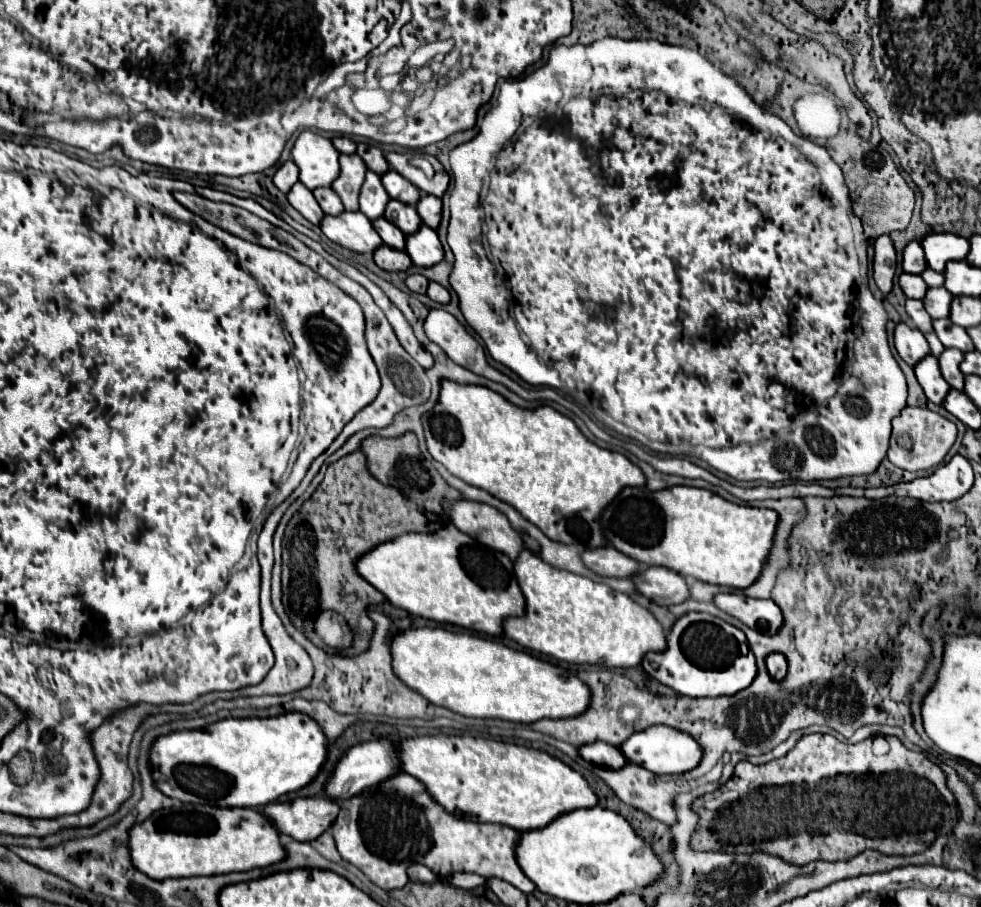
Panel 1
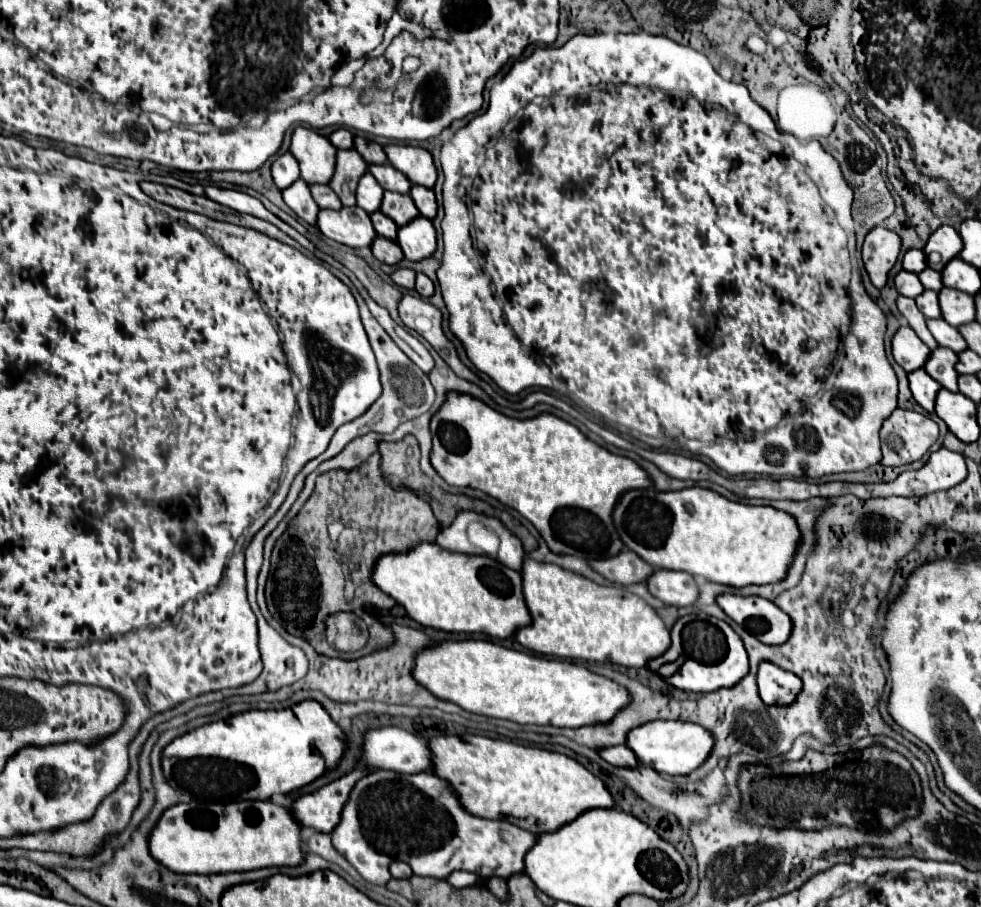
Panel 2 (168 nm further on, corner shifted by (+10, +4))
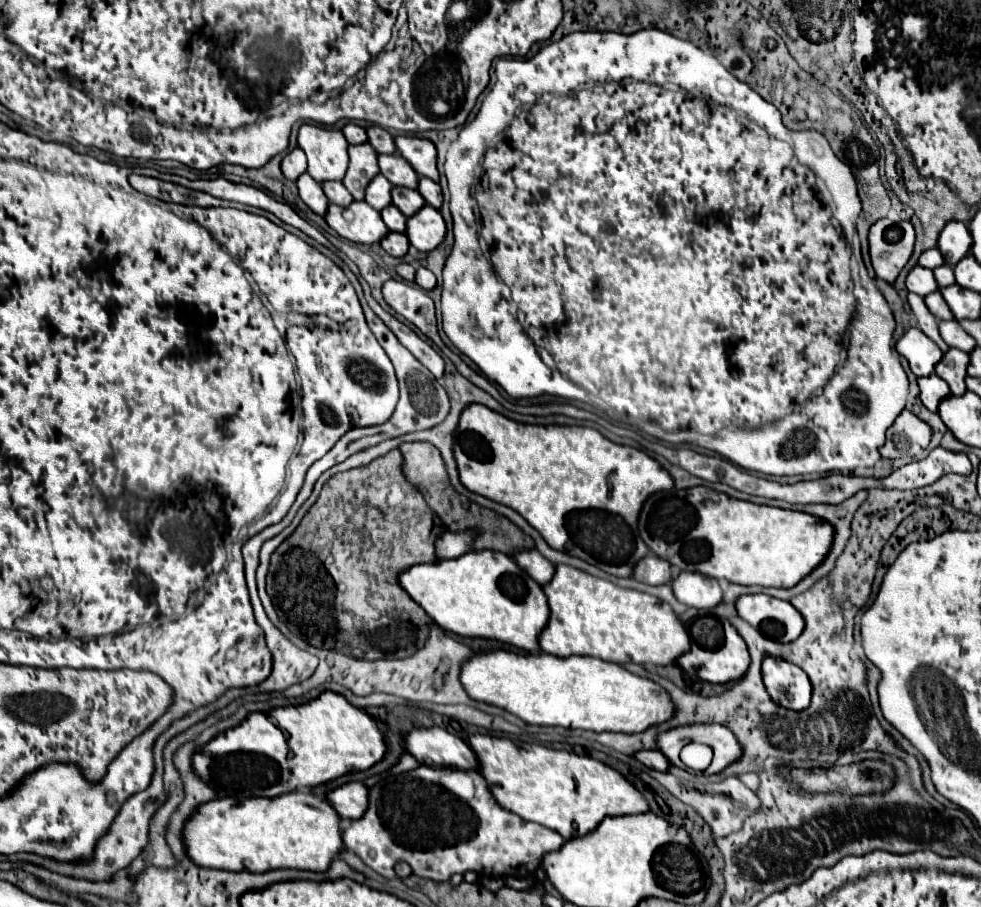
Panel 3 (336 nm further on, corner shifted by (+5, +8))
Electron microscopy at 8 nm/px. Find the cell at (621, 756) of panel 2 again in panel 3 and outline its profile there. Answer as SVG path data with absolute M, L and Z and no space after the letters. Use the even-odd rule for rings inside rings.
M657 750L637 752L635 758L637 758L639 762L643 762L645 766L649 766L649 768L653 768L653 770L659 770L659 772L667 772L669 766L671 766L671 762L669 762L661 752L657 752Z

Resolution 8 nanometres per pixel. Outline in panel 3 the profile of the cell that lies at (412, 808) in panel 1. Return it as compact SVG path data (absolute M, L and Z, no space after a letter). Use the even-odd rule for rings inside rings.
M423 764L423 766L419 766L417 770L411 770L411 772L407 772L407 774L399 774L399 776L391 776L391 778L379 782L377 786L373 786L373 788L371 788L371 794L369 794L369 808L367 808L365 816L359 818L359 820L355 820L355 822L351 822L351 826L349 826L347 830L343 830L343 842L345 842L347 850L355 852L369 868L373 868L375 872L379 872L379 874L385 876L385 878L393 878L393 866L395 866L397 862L407 862L407 864L411 866L411 870L413 870L415 876L429 878L429 880L435 880L435 882L447 882L453 874L465 874L465 872L469 872L469 870L473 870L473 872L477 872L477 874L481 874L481 876L495 876L495 878L499 878L499 876L521 876L521 878L533 876L535 870L541 866L541 858L543 858L545 854L549 854L549 852L555 852L557 848L561 848L561 846L565 844L565 840L563 840L555 830L549 830L549 828L545 828L545 826L541 826L541 824L535 824L535 822L525 822L525 820L519 818L517 814L513 814L513 812L501 808L501 806L497 804L497 800L493 798L487 780L485 780L479 772L475 772L475 796L473 796L473 800L469 800L469 802L463 802L463 800L455 798L451 792L447 792L447 790L441 786L441 774L443 774L443 768L431 768L431 766L425 766L425 764Z

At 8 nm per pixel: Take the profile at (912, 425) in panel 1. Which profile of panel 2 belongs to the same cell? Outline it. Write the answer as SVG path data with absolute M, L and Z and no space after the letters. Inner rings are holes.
M896 408L882 424L882 464L904 466L920 460L938 440L938 424L926 414Z

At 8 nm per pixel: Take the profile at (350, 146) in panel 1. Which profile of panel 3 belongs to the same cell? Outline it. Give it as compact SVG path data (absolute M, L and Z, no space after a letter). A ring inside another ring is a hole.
M347 124L347 126L343 128L343 134L345 134L345 138L347 138L349 144L363 144L363 142L367 142L365 128L361 128L361 126L357 126L357 124Z

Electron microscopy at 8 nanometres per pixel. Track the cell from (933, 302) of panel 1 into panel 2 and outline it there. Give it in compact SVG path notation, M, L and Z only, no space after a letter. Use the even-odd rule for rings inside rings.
M924 290L916 298L916 304L926 318L940 318L942 316L940 306L938 306L938 292L934 292L934 290Z

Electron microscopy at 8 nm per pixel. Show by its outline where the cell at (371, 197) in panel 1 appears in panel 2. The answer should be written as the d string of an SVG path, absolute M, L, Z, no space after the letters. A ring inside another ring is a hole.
M366 172L360 182L358 182L358 190L356 190L356 200L358 200L358 206L362 210L366 210L368 214L376 212L382 204L382 194L384 190L380 188L380 184L376 184L374 176L370 172Z

